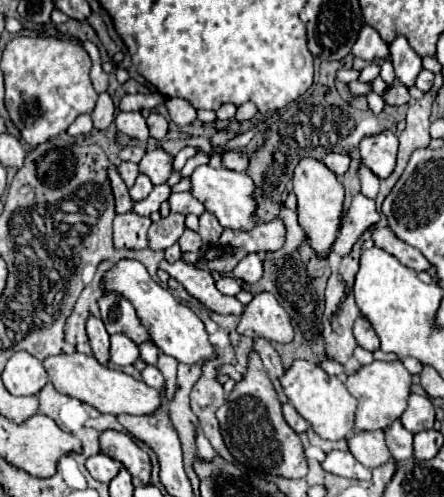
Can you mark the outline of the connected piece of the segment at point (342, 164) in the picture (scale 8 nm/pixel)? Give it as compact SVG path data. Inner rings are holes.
M329 152L321 162L329 168L329 170L333 170L339 178L347 172L347 168L349 168L349 156L347 154L337 154L337 152Z

